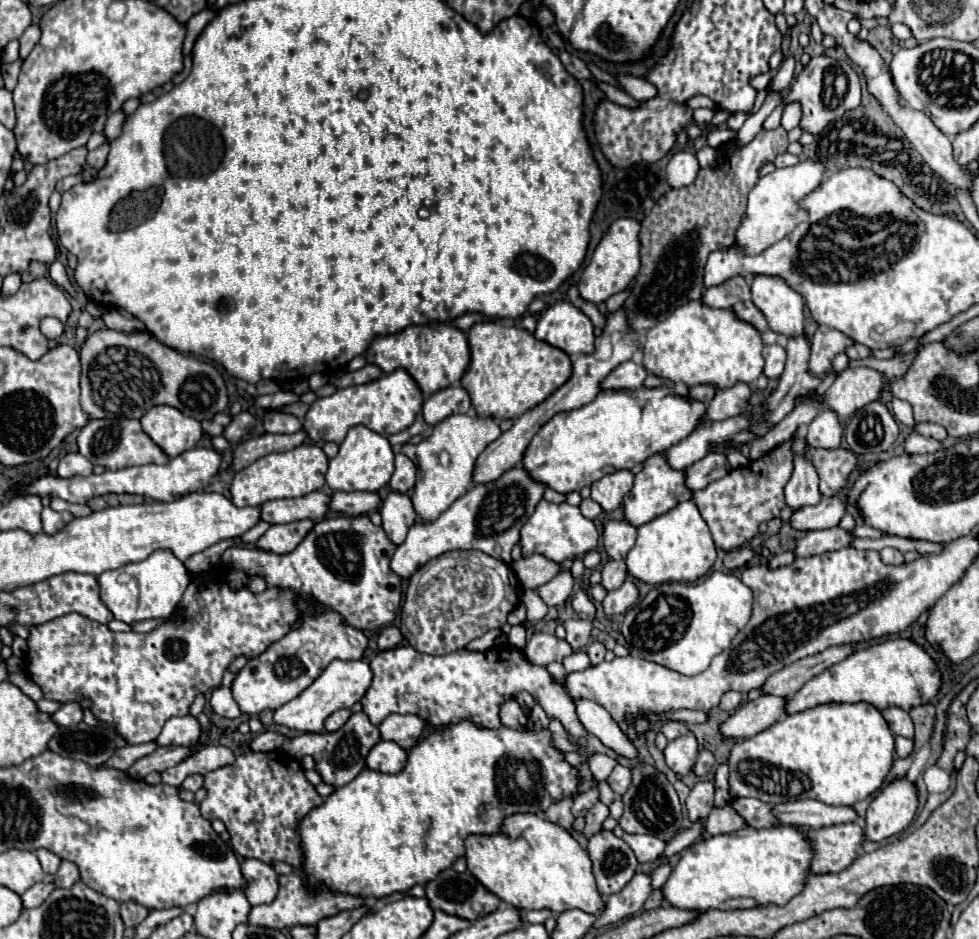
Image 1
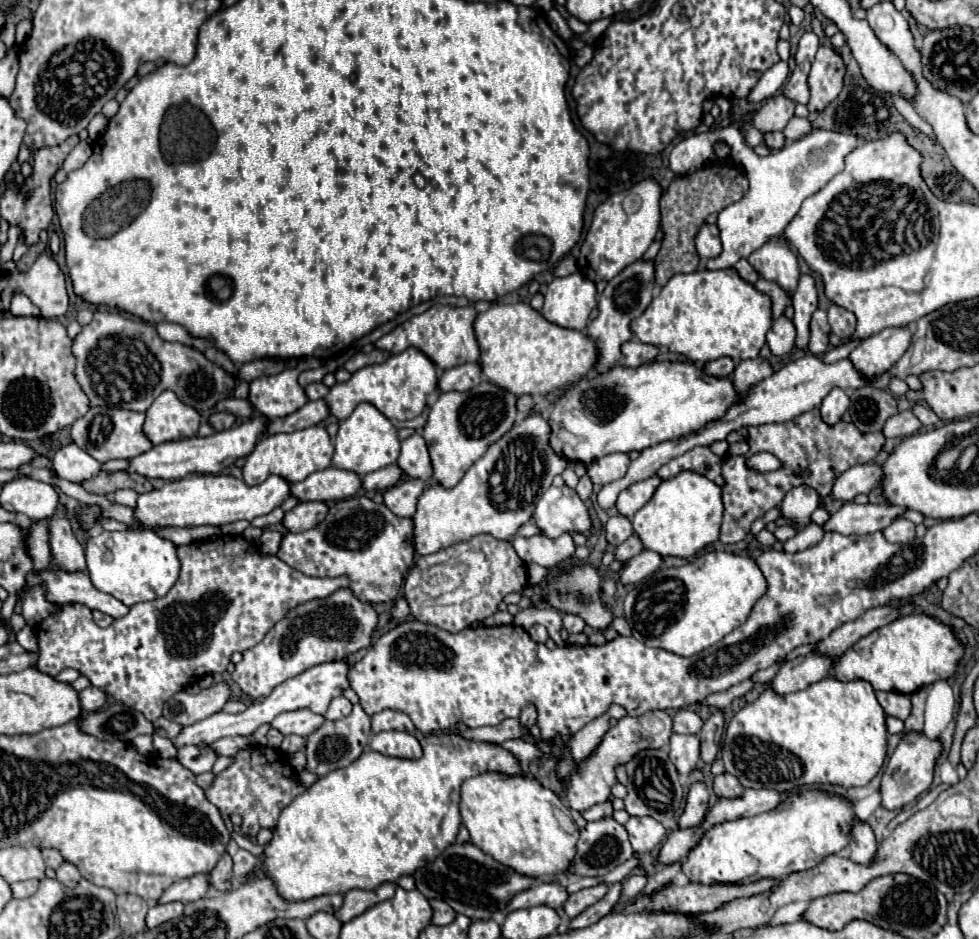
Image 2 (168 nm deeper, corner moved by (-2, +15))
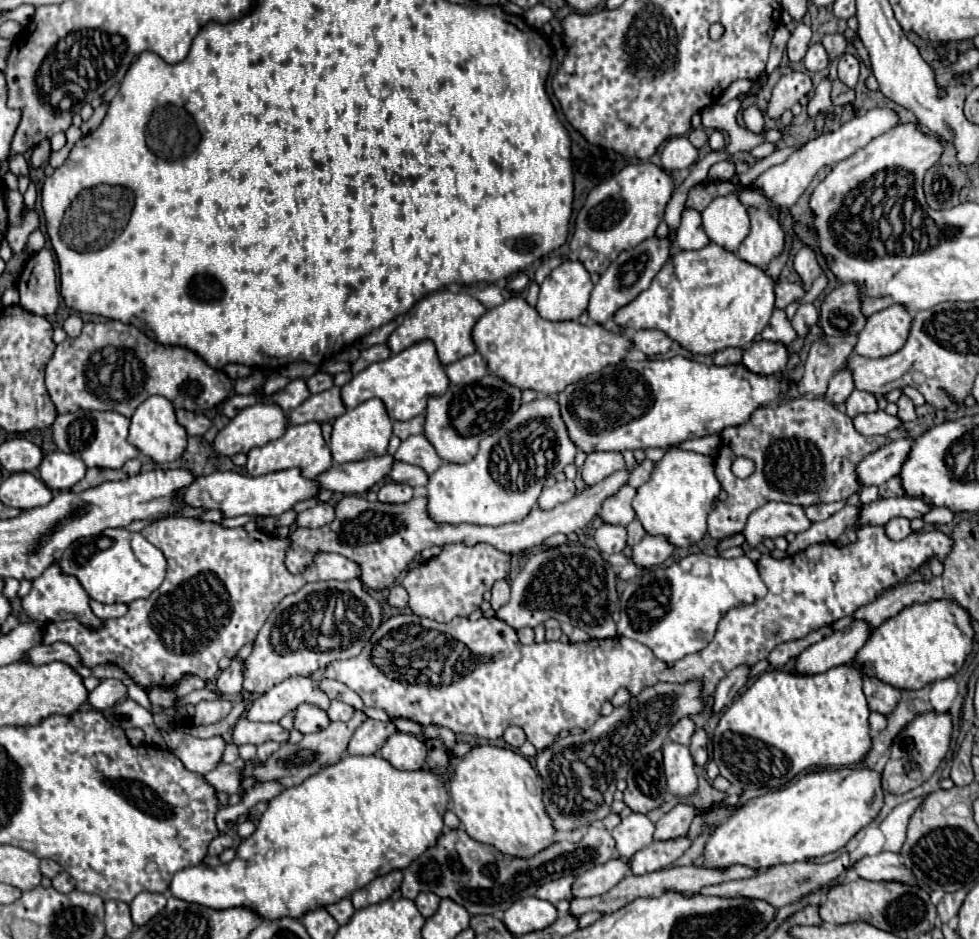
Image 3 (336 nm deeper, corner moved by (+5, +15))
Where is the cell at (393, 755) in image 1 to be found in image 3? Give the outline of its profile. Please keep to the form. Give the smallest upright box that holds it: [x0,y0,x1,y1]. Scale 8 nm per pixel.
[381,733,425,771]

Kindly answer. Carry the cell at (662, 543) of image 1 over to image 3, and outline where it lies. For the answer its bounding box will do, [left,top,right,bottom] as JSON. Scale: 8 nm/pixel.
[633,447,721,547]

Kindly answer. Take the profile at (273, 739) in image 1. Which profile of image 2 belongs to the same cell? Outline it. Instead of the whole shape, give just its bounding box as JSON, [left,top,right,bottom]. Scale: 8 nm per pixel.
[270,709,324,737]

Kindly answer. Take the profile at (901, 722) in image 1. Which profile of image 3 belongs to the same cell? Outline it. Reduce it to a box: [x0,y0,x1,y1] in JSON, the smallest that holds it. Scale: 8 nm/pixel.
[863,677,901,715]

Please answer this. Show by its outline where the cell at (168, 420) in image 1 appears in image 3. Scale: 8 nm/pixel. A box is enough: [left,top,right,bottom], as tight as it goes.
[127,397,187,463]

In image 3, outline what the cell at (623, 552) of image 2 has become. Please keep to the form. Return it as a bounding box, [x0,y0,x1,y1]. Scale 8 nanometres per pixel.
[627,519,645,547]

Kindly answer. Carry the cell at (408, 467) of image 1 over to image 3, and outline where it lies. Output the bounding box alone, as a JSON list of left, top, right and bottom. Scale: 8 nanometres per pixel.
[395,435,441,475]

